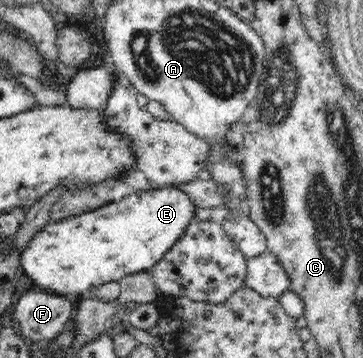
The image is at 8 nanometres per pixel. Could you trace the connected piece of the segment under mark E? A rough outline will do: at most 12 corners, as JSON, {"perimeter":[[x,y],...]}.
{"perimeter":[[180,185],[49,222],[19,255],[82,297],[149,272],[197,221]]}

